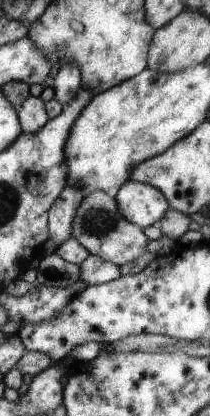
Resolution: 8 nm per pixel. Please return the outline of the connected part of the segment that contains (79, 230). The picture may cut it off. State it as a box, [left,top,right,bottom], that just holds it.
[71,191,149,266]

